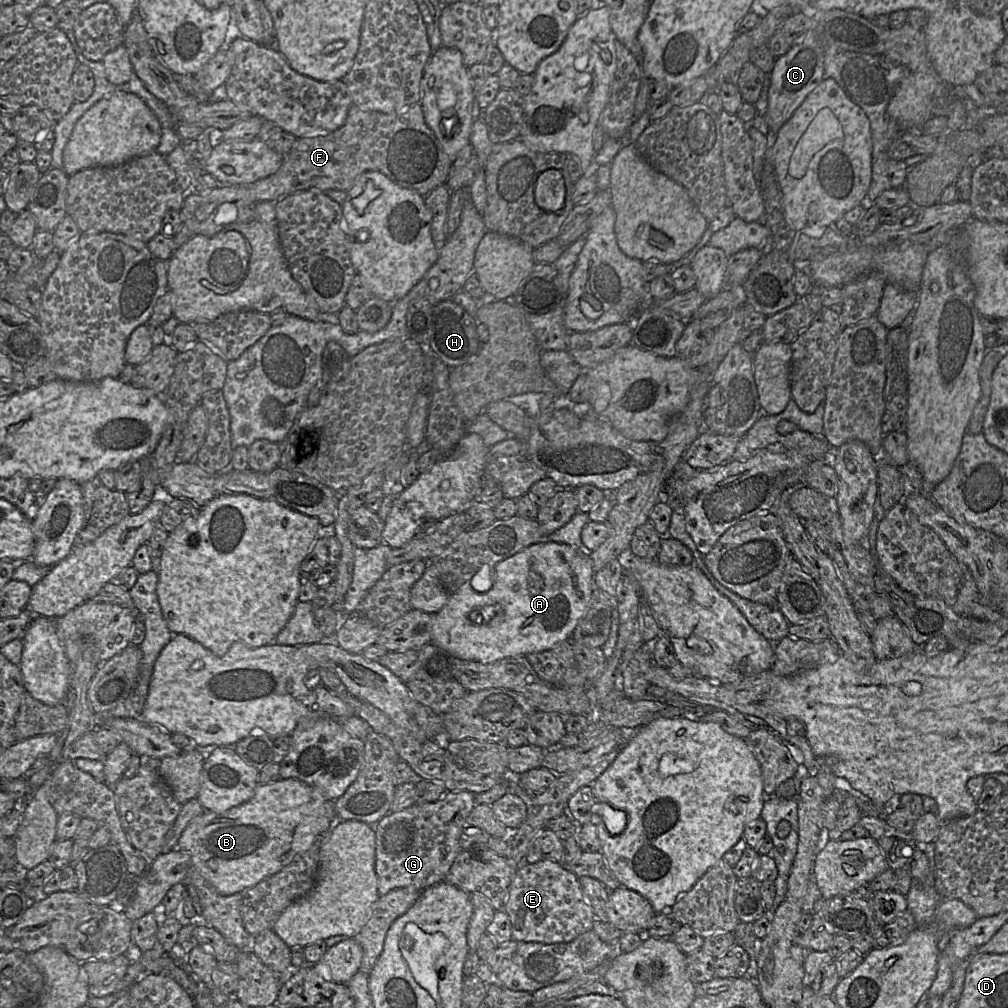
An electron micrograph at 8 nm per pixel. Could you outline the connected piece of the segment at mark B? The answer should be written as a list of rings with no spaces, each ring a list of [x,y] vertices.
[[[280,778],[277,781],[268,784],[258,784],[255,788],[255,793],[250,800],[238,806],[232,807],[222,813],[215,813],[205,810],[202,814],[195,817],[187,825],[179,837],[177,849],[185,851],[190,855],[193,868],[195,868],[208,881],[208,883],[216,889],[217,892],[224,896],[230,896],[234,893],[242,892],[245,889],[253,887],[265,878],[279,872],[285,866],[290,864],[297,855],[307,851],[318,839],[318,837],[326,834],[332,828],[332,822],[334,819],[339,819],[336,817],[334,802],[335,801],[328,801],[318,788],[308,785],[296,778]]]

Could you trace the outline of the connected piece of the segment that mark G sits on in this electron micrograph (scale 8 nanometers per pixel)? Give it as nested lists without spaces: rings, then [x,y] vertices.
[[[448,791],[435,802],[415,803],[398,812],[389,812],[375,825],[378,893],[387,894],[395,888],[414,886],[419,890],[445,881],[462,848],[459,838],[466,819],[476,805],[469,791]]]

